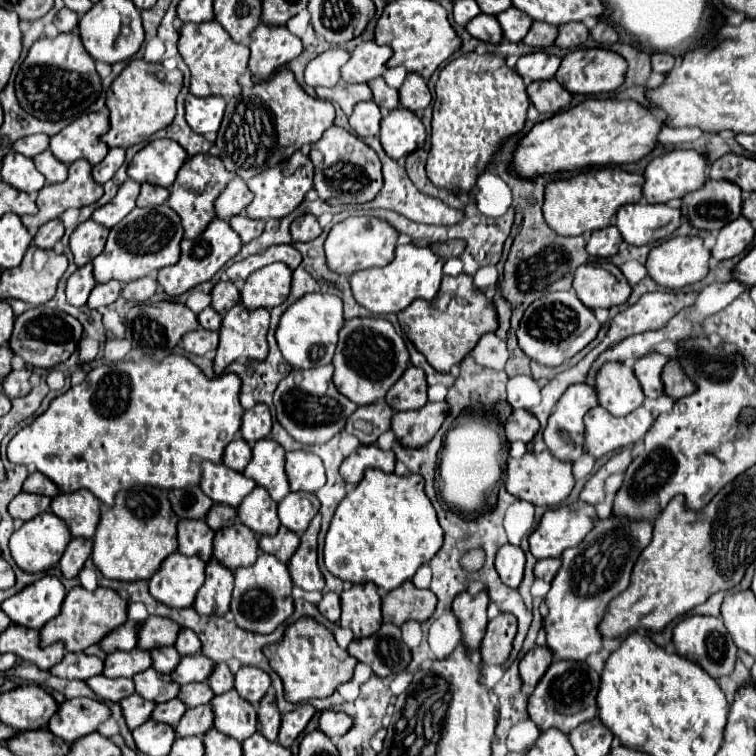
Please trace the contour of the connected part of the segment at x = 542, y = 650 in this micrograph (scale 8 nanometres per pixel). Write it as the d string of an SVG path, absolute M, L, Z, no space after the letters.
M533 646L519 662L521 680L535 686L551 662L553 662L553 654L551 650L547 650L547 646Z

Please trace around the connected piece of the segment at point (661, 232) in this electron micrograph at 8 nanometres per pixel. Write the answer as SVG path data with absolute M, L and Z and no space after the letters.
M625 204L617 210L617 228L627 244L643 246L673 234L681 224L681 212L667 204Z

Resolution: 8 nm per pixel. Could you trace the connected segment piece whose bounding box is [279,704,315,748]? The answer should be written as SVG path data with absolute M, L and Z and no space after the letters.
M303 704L297 710L283 714L283 722L281 722L281 730L279 730L279 744L287 746L287 748L293 746L293 742L305 730L305 726L313 718L313 714L315 714L315 708L311 704Z

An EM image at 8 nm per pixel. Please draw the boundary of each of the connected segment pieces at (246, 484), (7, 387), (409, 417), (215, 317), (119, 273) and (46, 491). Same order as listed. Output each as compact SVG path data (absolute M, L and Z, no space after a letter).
M203 462L203 478L201 490L213 500L229 506L239 506L241 500L251 494L255 488L255 480L247 478L241 472L227 468L225 464Z
M23 368L23 370L13 370L5 380L3 380L3 392L9 398L19 398L19 396L27 396L27 392L31 392L31 368Z
M427 402L419 410L397 412L393 416L391 430L397 434L397 440L403 446L419 448L435 436L435 432L445 422L447 414L449 414L447 402Z
M211 306L205 308L197 318L199 318L199 324L201 324L203 328L207 328L207 330L219 330L221 320L223 320Z
M167 206L155 208L133 208L117 226L111 228L105 250L93 260L93 274L97 282L117 280L121 284L151 276L153 272L177 264L179 242L183 238L183 226L179 216Z
M31 472L27 480L23 482L23 492L33 492L33 494L43 494L43 496L57 496L59 488L41 472Z

